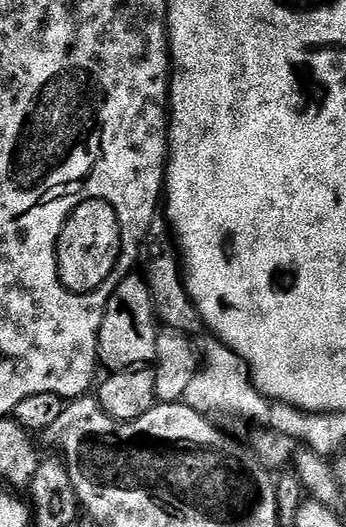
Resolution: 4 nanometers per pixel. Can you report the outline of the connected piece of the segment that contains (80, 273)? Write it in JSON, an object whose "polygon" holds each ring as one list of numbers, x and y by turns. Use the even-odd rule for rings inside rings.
{"polygon":[[91,199,78,205,64,222,59,241,56,242,56,263,62,286,75,295,88,295,96,291,116,268,122,239,120,216,112,205,101,199]]}

